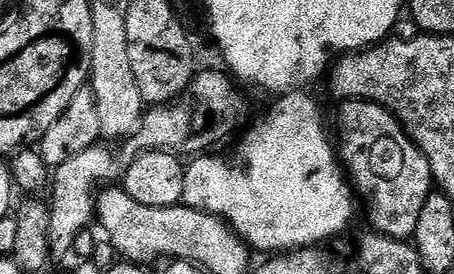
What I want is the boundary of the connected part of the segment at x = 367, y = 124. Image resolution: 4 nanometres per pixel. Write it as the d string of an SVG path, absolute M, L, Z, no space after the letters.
M349 99L341 102L340 116L336 123L340 126L340 143L338 139L338 158L350 180L359 202L368 206L368 219L375 230L392 239L411 240L418 226L418 217L427 197L434 191L430 165L419 147L412 142L392 114L377 103L365 99Z

